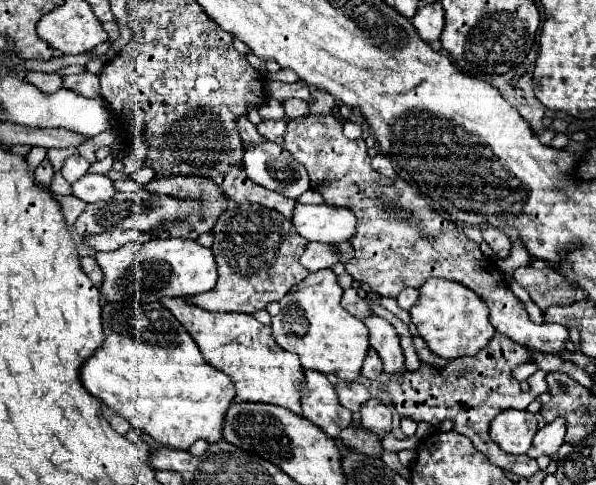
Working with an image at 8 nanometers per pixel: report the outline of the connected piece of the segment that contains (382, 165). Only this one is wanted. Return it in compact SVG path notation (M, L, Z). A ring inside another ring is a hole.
M376 155L374 159L372 159L372 165L374 165L374 171L378 171L378 173L382 173L382 175L386 175L386 177L396 177L396 171L392 169L390 161L388 161L384 155Z

